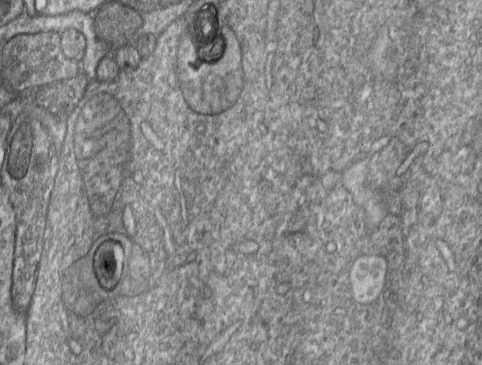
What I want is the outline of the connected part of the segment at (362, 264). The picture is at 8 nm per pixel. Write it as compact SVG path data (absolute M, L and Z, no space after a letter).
M360 254L349 268L352 299L360 305L371 305L377 300L385 280L385 263L380 254Z

